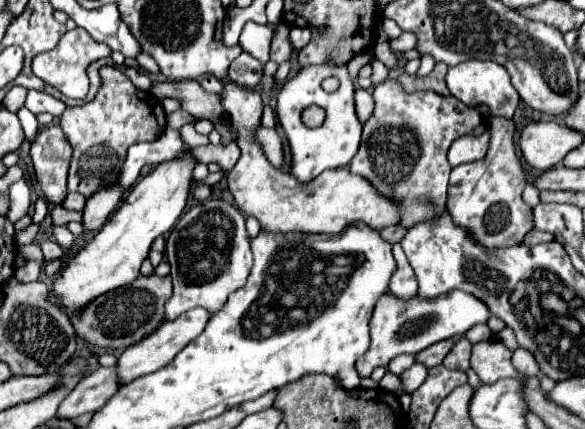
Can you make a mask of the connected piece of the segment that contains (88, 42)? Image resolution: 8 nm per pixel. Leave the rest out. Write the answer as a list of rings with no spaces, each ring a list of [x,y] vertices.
[[[75,28],[67,31],[66,36],[58,42],[58,46],[52,52],[44,52],[34,58],[32,70],[38,78],[42,78],[48,84],[54,84],[56,89],[69,98],[84,99],[89,91],[89,79],[86,75],[86,68],[100,58],[110,56],[112,50],[108,46],[96,46],[96,42],[82,30]]]

